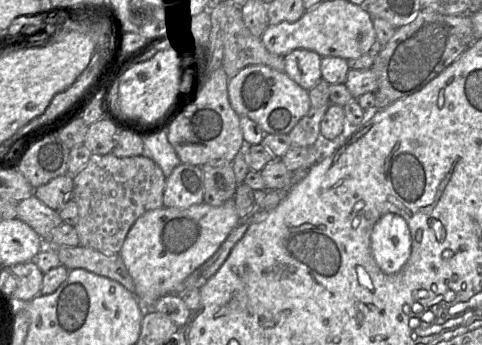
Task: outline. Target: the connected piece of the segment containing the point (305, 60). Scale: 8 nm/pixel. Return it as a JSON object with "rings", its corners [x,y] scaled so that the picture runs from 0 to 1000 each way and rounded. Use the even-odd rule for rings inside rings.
{"rings":[[[618,139],[589,162],[589,209],[641,264],[664,229],[668,165],[651,148]]]}

